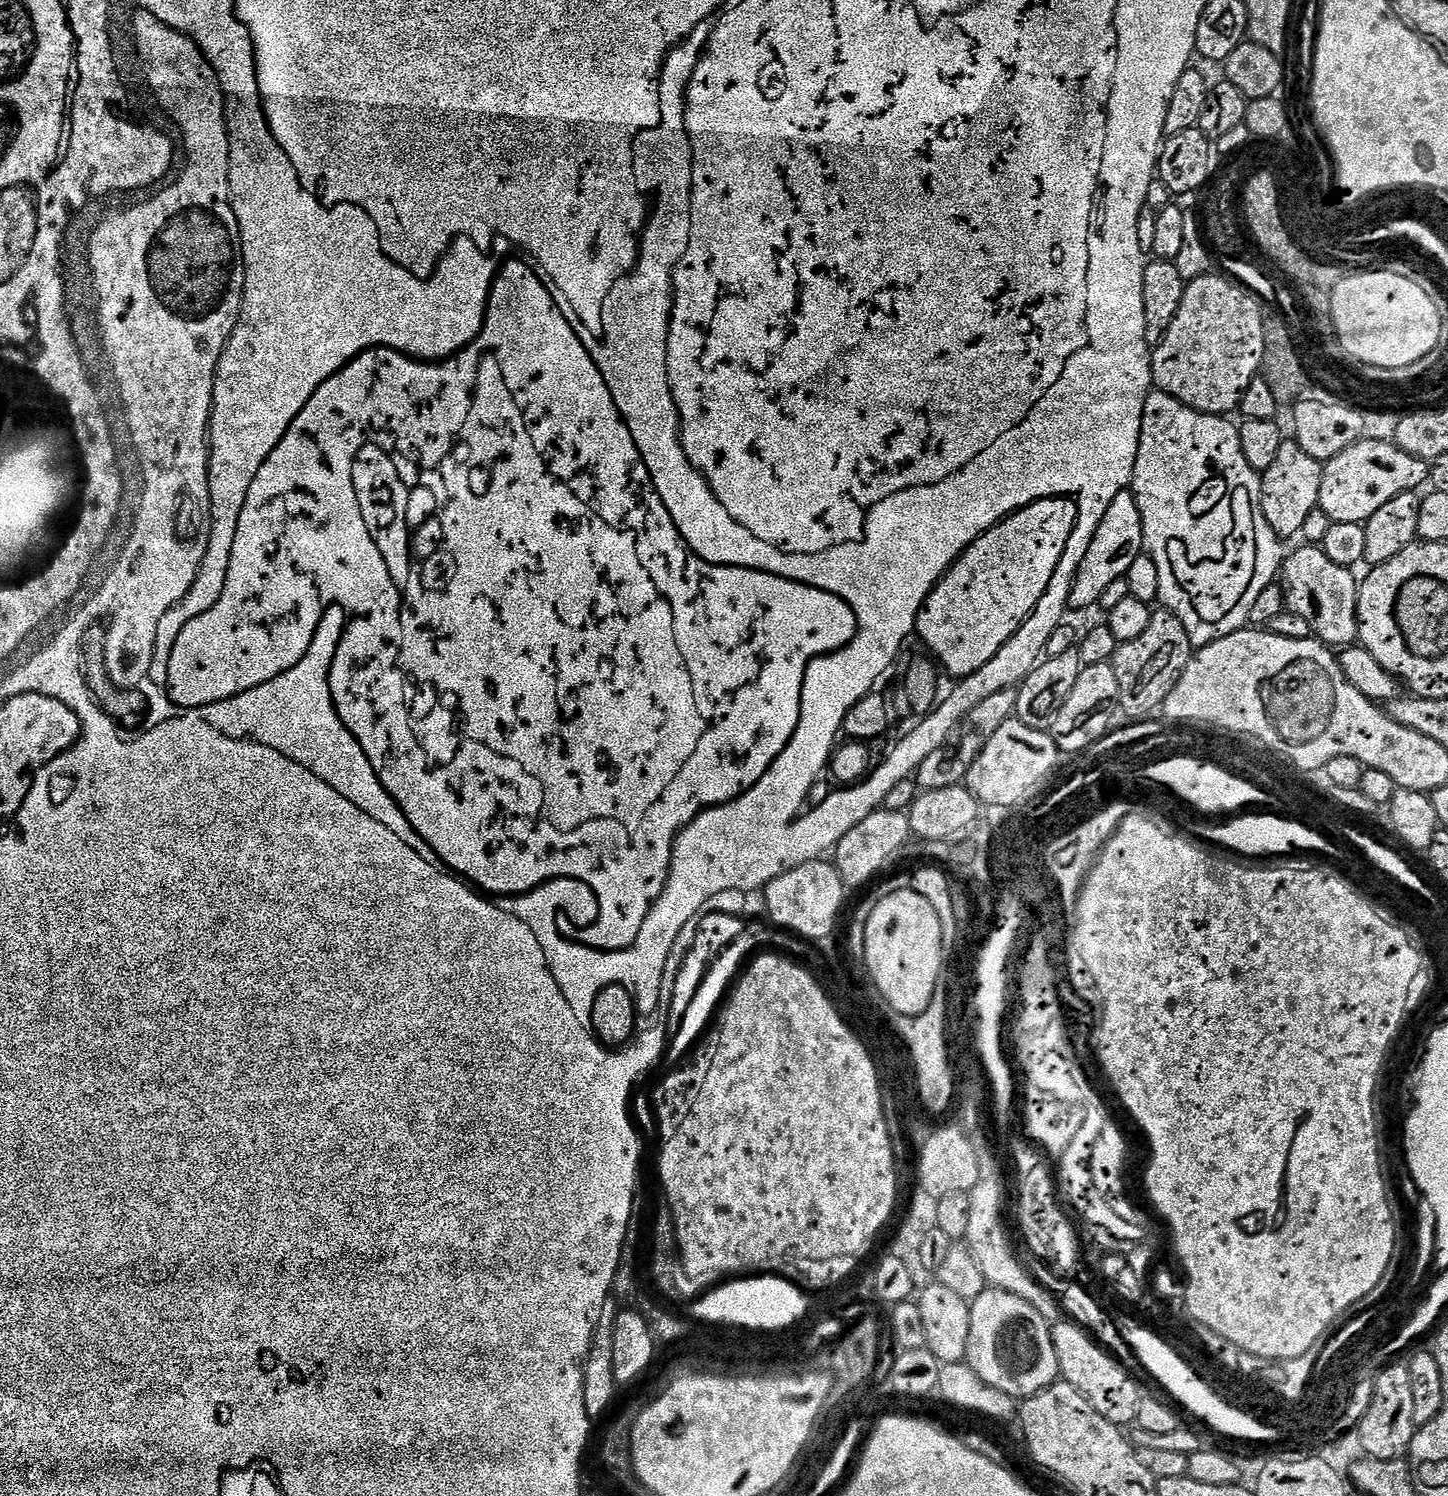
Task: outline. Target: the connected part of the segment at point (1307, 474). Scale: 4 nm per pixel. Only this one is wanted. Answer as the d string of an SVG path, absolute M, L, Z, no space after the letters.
M1286 438L1278 446L1278 458L1260 476L1260 509L1274 534L1281 538L1300 536L1302 525L1319 505L1324 464L1310 458L1295 438Z

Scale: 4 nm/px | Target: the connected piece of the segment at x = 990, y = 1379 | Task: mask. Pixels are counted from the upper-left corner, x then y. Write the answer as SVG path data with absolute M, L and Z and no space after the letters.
M988 1286L979 1297L971 1301L971 1306L970 1342L966 1342L964 1360L974 1370L974 1374L986 1382L986 1386L994 1386L994 1390L1002 1390L1002 1394L1010 1394L1016 1401L1023 1402L1061 1379L1050 1321L1042 1318L1042 1314L1038 1314L1030 1302L1018 1298L1018 1294Z

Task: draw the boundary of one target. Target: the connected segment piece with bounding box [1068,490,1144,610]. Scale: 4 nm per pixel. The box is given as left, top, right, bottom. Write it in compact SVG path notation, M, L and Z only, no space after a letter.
M1130 490L1122 491L1114 498L1114 502L1110 502L1110 508L1106 510L1106 518L1102 518L1102 526L1098 526L1098 534L1094 534L1094 542L1090 542L1090 550L1086 550L1086 558L1082 558L1082 566L1078 566L1078 574L1074 578L1074 586L1070 590L1070 598L1068 599L1069 609L1076 610L1076 608L1096 608L1102 598L1102 593L1119 580L1127 577L1130 566L1134 566L1134 558L1138 558L1144 552L1144 535L1142 534L1142 514L1138 514L1138 502L1134 498L1134 494Z

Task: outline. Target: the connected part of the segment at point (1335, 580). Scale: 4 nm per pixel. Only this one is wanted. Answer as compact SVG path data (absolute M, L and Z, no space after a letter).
M1300 546L1297 552L1289 551L1282 564L1287 607L1306 618L1312 636L1333 650L1355 645L1360 634L1360 616L1356 613L1360 590L1356 574L1351 568L1330 562L1320 546Z

